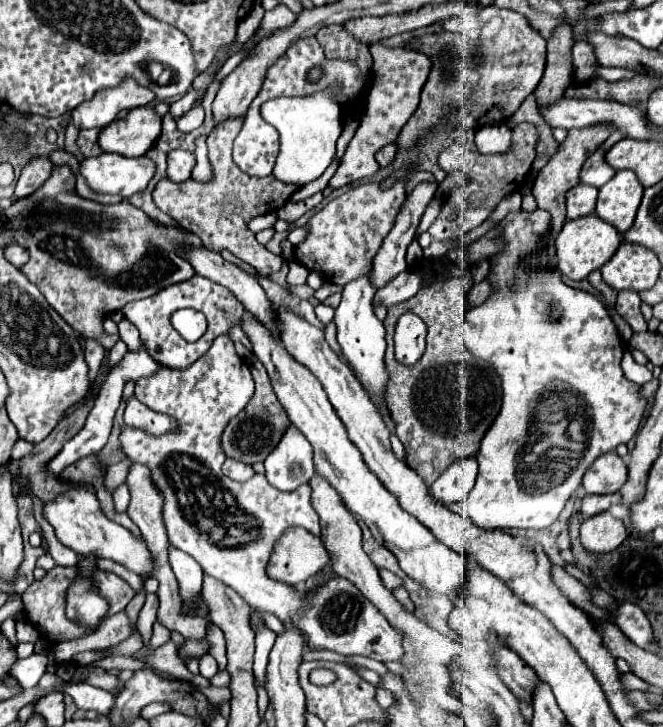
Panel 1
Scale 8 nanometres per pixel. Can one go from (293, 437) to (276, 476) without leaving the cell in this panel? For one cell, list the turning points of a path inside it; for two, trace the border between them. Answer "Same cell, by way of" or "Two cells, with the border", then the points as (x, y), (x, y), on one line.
Same cell, by way of (283, 456), (280, 478)

